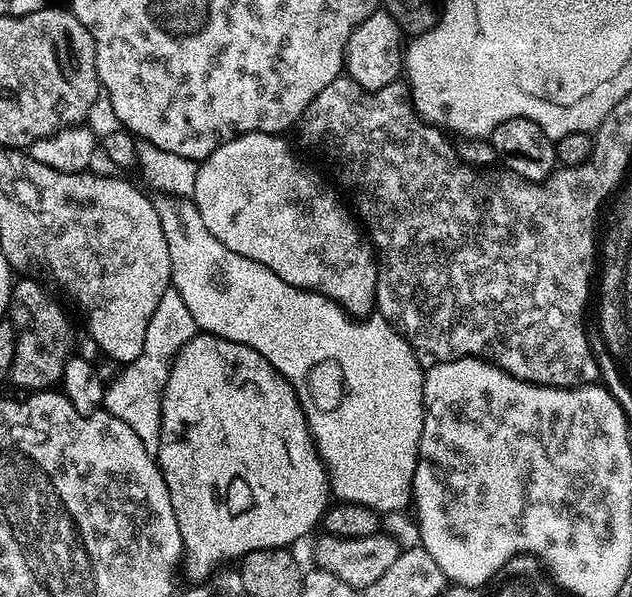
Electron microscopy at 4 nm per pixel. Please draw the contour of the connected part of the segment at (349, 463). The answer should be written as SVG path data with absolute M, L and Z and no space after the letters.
M157 194L152 197L152 202L155 210L158 211L163 235L167 240L172 288L177 291L179 298L183 298L187 310L191 310L191 318L195 318L198 329L202 333L218 336L231 342L239 342L243 346L251 346L251 350L263 354L263 358L267 358L267 362L271 362L275 371L283 374L283 378L287 378L289 385L297 391L301 409L305 411L305 421L309 423L309 433L313 435L317 452L321 455L321 460L325 463L329 473L329 487L332 495L338 501L346 504L361 504L378 514L397 512L400 508L410 507L411 485L413 473L417 470L419 459L417 451L423 434L423 418L425 417L425 403L423 402L425 372L423 367L421 368L420 362L422 363L422 361L419 359L418 353L414 352L413 347L405 341L404 336L380 318L365 318L358 322L356 319L350 318L345 309L340 308L334 300L329 300L317 292L308 292L305 288L291 286L287 282L283 282L283 278L279 278L279 274L267 270L267 266L263 266L251 258L243 258L243 254L235 254L235 250L227 250L227 246L223 246L223 242L219 242L219 238L215 238L215 234L211 234L211 230L207 230L204 215L197 209L197 205L192 199L184 196Z

